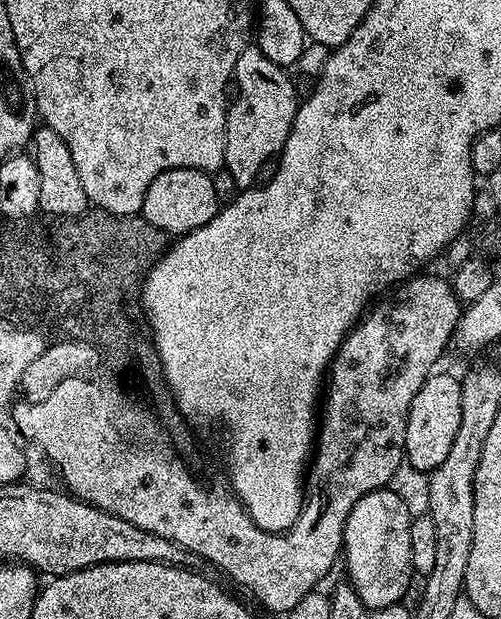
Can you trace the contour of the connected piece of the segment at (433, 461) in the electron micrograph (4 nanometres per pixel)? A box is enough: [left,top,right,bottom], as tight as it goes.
[404,370,461,474]

